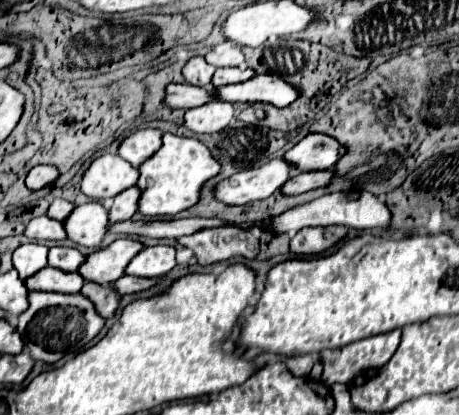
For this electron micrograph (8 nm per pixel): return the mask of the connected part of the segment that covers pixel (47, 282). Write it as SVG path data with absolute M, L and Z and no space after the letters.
M46 266L44 270L36 272L26 280L28 290L48 290L48 292L60 292L60 294L76 294L80 292L84 284L84 278L78 272L62 272L52 266Z

